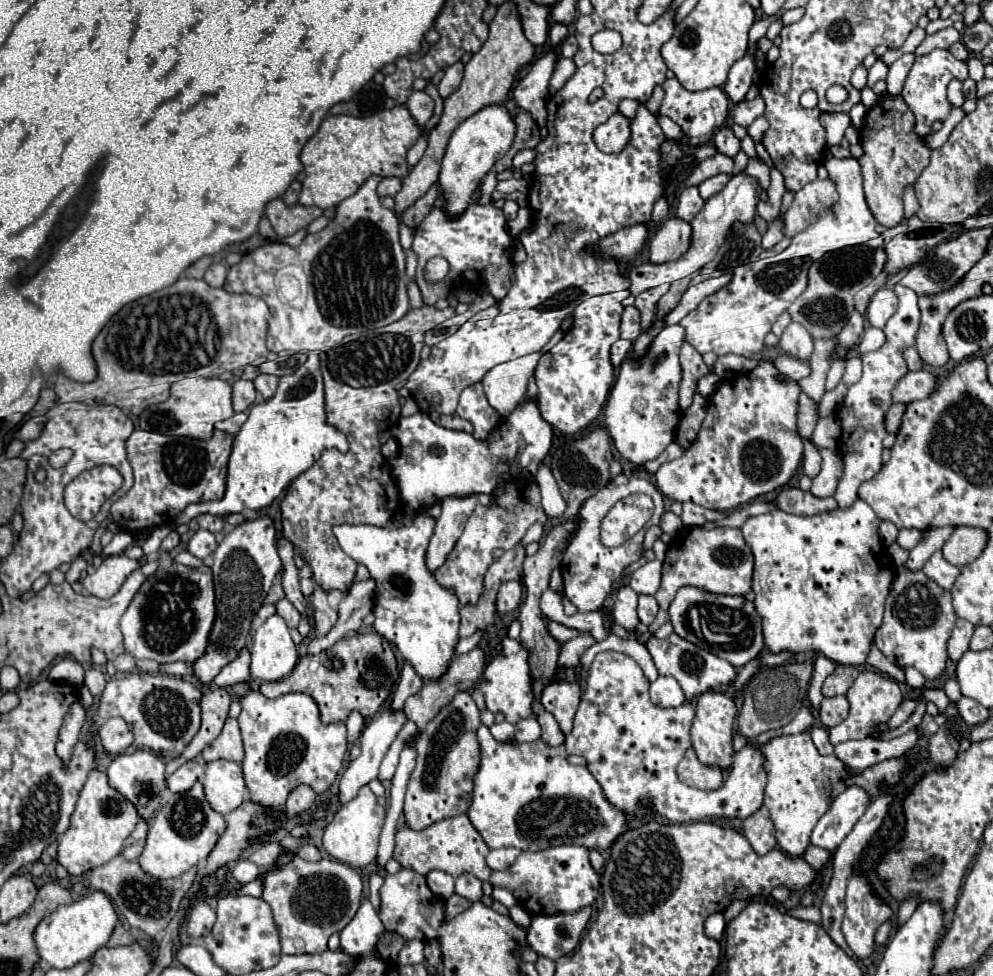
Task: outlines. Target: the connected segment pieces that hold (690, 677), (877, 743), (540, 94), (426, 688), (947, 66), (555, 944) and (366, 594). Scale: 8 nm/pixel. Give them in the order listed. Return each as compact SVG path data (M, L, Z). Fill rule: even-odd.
M674 632L664 640L652 636L646 642L646 648L648 648L650 656L654 658L658 674L660 676L674 676L678 680L680 688L684 690L688 700L696 698L698 694L704 694L706 690L720 690L720 688L728 686L736 678L736 668L730 666L730 662L710 654L708 650L702 650L702 648L694 646L692 642L686 642L684 638L680 638Z
M910 730L892 740L878 740L878 738L864 738L864 740L846 740L834 748L834 754L846 764L846 768L854 774L862 772L868 766L874 766L886 758L902 756L918 742L918 730Z
M550 52L534 62L530 72L520 78L512 90L514 100L520 108L532 114L534 122L544 128L546 126L546 98L548 98L548 80L552 76L556 62L556 54Z
M474 648L472 652L468 654L460 654L456 656L450 666L448 666L448 672L440 678L440 680L434 680L434 682L424 682L422 690L414 696L410 696L406 700L406 706L404 706L404 714L408 720L416 722L418 730L426 728L426 724L438 714L438 710L442 710L442 706L450 704L454 700L454 694L462 692L462 690L472 690L478 682L478 678L482 676L484 672L484 664L486 664L486 656L484 656L484 650L482 648Z
M932 50L928 56L916 58L916 62L906 78L902 98L916 118L914 132L918 136L922 136L922 138L928 136L932 132L934 120L946 120L946 116L950 114L952 108L946 100L946 88L948 88L948 82L954 78L958 78L958 80L968 78L968 68L966 68L966 62L956 60L948 50Z
M584 906L578 914L534 916L528 928L528 942L540 956L558 960L578 946L590 916L592 906Z
M374 578L356 582L350 590L342 596L340 602L340 618L336 626L322 638L312 638L308 644L308 654L320 654L322 650L330 648L336 640L344 638L348 632L356 632L362 620L374 612Z

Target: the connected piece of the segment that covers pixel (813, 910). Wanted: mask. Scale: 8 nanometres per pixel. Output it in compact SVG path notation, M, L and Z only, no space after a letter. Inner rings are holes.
M798 906L798 908L792 908L790 914L800 920L810 920L810 922L820 922L820 918L822 918L822 914L816 906Z

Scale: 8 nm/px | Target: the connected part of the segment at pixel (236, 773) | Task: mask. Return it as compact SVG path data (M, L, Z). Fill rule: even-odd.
M214 760L204 774L204 794L218 814L236 810L246 798L242 768L230 760Z

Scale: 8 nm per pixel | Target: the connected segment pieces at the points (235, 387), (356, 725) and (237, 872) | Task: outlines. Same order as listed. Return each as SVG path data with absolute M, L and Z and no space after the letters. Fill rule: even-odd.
M240 378L232 384L232 404L234 404L236 412L248 410L256 402L256 398L258 398L258 392L256 392L252 380Z
M358 710L350 712L350 716L346 720L346 726L348 726L348 742L350 744L354 744L358 740L358 734L362 734L362 726L364 724L366 724L366 720L364 720L362 714L358 714Z
M238 860L238 862L232 866L232 876L234 876L240 884L252 882L258 874L260 874L260 868L258 868L254 862L250 862L250 860Z

